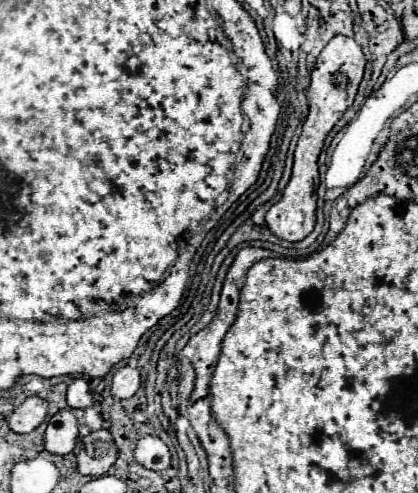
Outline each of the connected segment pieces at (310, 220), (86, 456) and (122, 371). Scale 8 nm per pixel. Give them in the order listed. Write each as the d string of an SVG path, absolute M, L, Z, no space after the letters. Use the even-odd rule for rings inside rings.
M336 35L318 55L314 69L312 69L312 81L308 87L308 103L310 113L304 121L302 135L298 139L296 151L294 151L294 167L292 177L282 191L282 197L278 203L274 203L266 213L266 225L268 229L284 239L284 241L302 241L308 233L312 233L316 223L316 189L320 185L318 177L318 155L324 147L326 135L332 131L334 123L344 115L344 111L354 103L358 85L364 75L364 53L360 45L346 35Z
M106 429L94 431L86 437L82 437L82 447L76 455L78 471L82 475L102 477L114 465L116 457L118 457L118 449L114 445L110 431L106 431Z
M124 365L116 369L112 381L112 397L116 399L130 399L140 387L140 373L136 367Z

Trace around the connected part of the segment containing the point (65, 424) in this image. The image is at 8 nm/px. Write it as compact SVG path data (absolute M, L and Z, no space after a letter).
M62 409L50 417L46 433L44 433L44 447L48 453L66 455L74 449L78 437L78 423L72 411Z

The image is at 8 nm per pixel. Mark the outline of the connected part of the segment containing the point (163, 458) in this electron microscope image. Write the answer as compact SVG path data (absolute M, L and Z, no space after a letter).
M142 437L136 443L136 451L134 451L134 461L140 463L146 469L152 471L162 471L170 465L170 451L166 447L166 443L160 437Z

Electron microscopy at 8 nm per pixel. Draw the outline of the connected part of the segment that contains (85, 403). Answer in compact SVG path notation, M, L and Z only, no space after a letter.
M74 379L68 385L68 393L66 393L66 401L70 407L74 409L86 409L92 405L92 393L90 387L84 379Z

